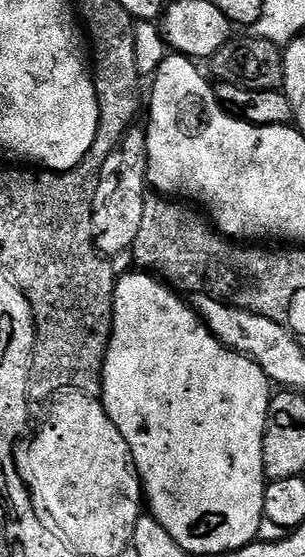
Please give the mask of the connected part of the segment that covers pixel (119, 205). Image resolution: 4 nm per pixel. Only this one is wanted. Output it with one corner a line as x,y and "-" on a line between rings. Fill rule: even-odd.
135,124
118,141
118,147
104,160
102,178
94,197
94,233
98,251
107,256
133,251
136,236
140,236
140,224
144,220
144,204
148,197
148,156
146,132

